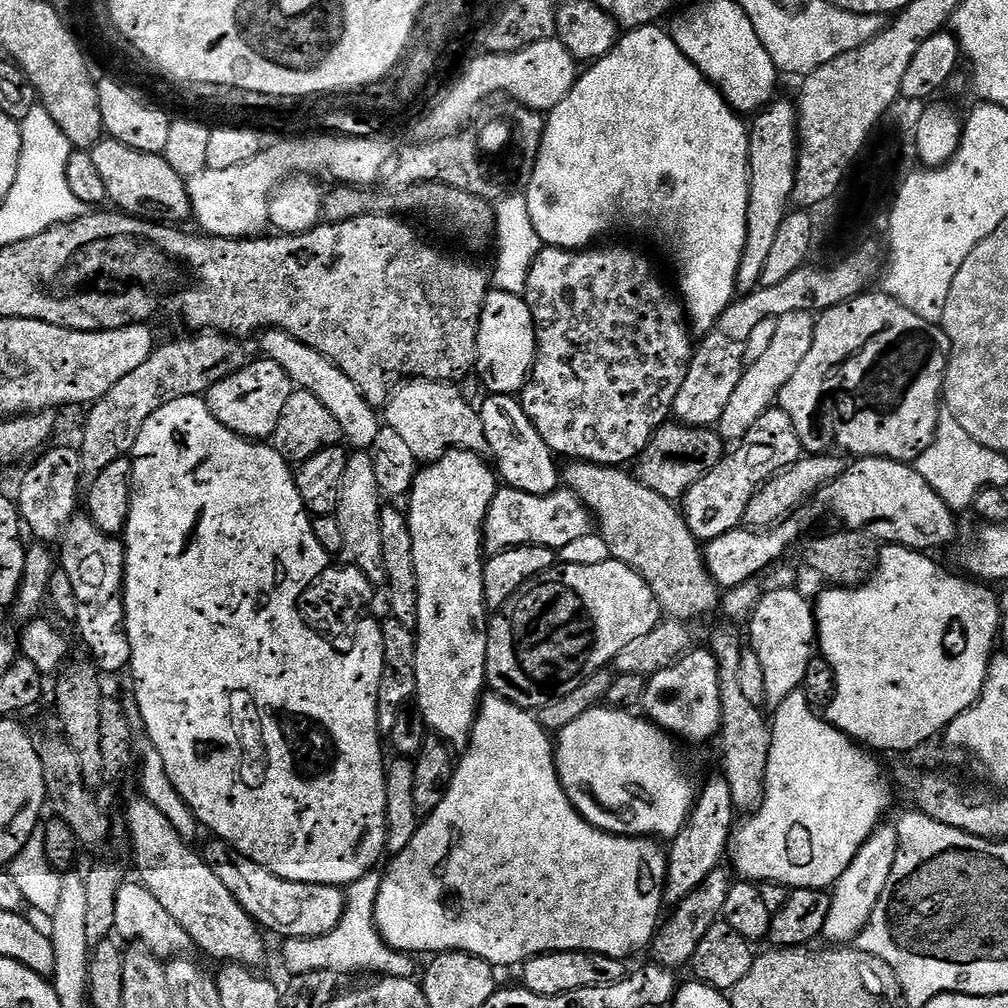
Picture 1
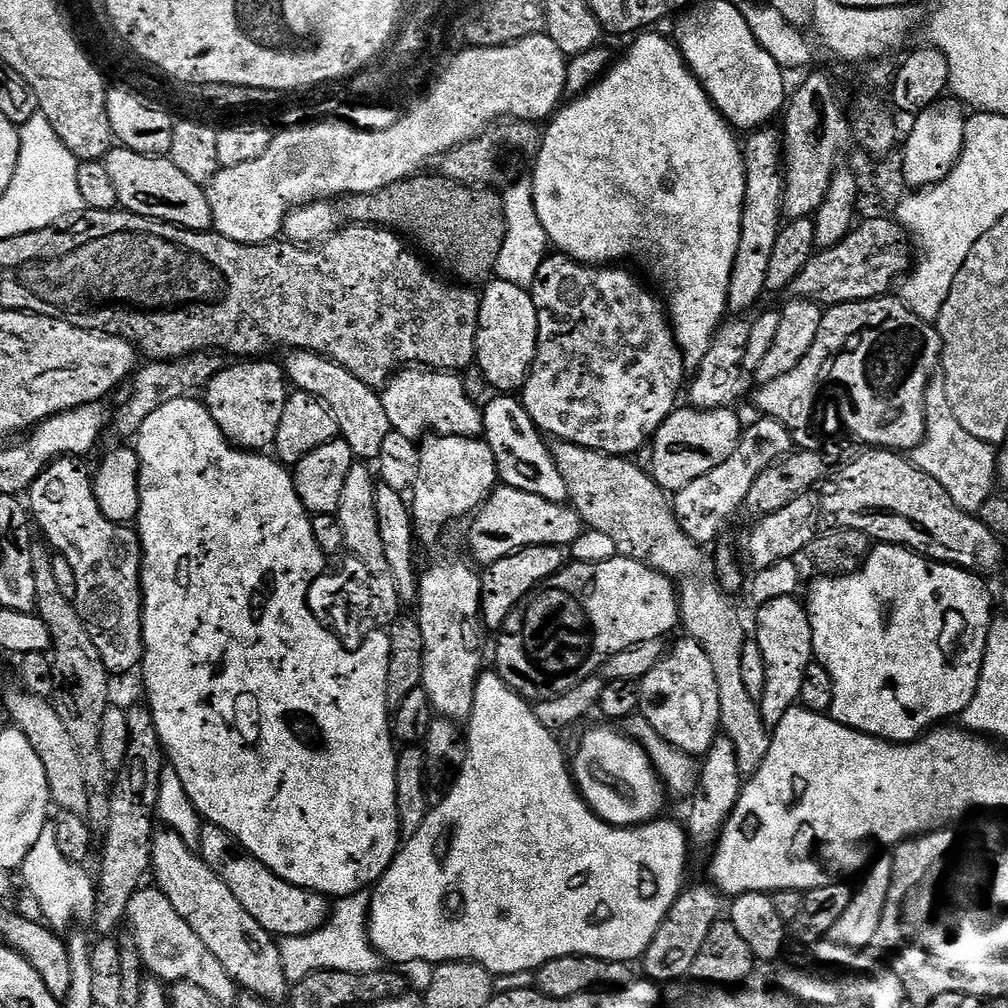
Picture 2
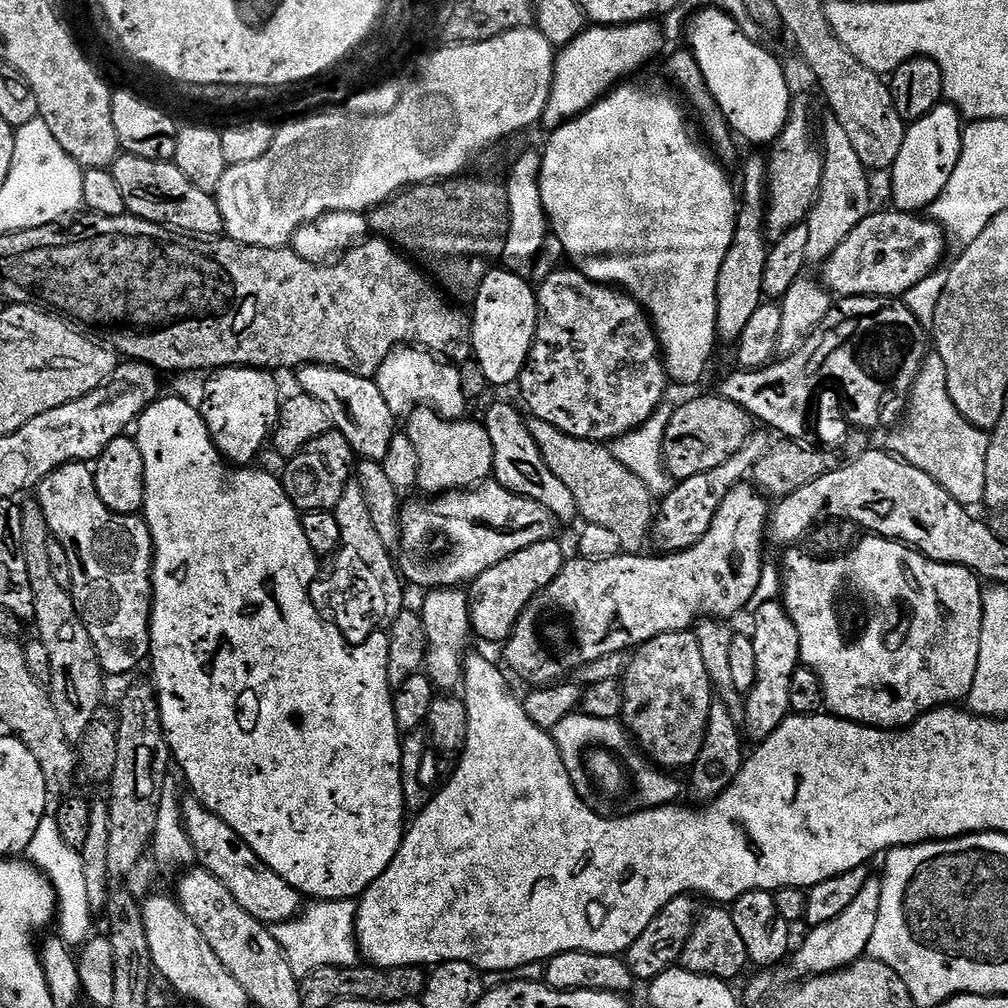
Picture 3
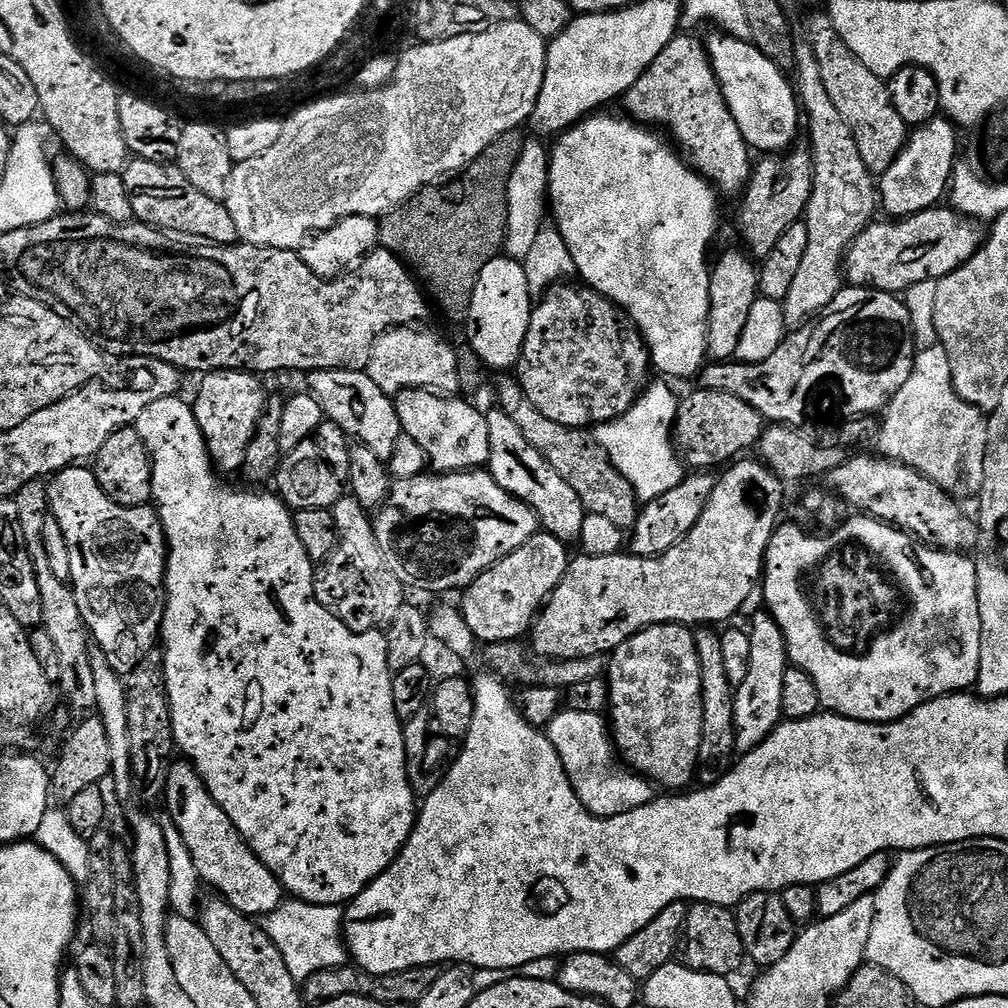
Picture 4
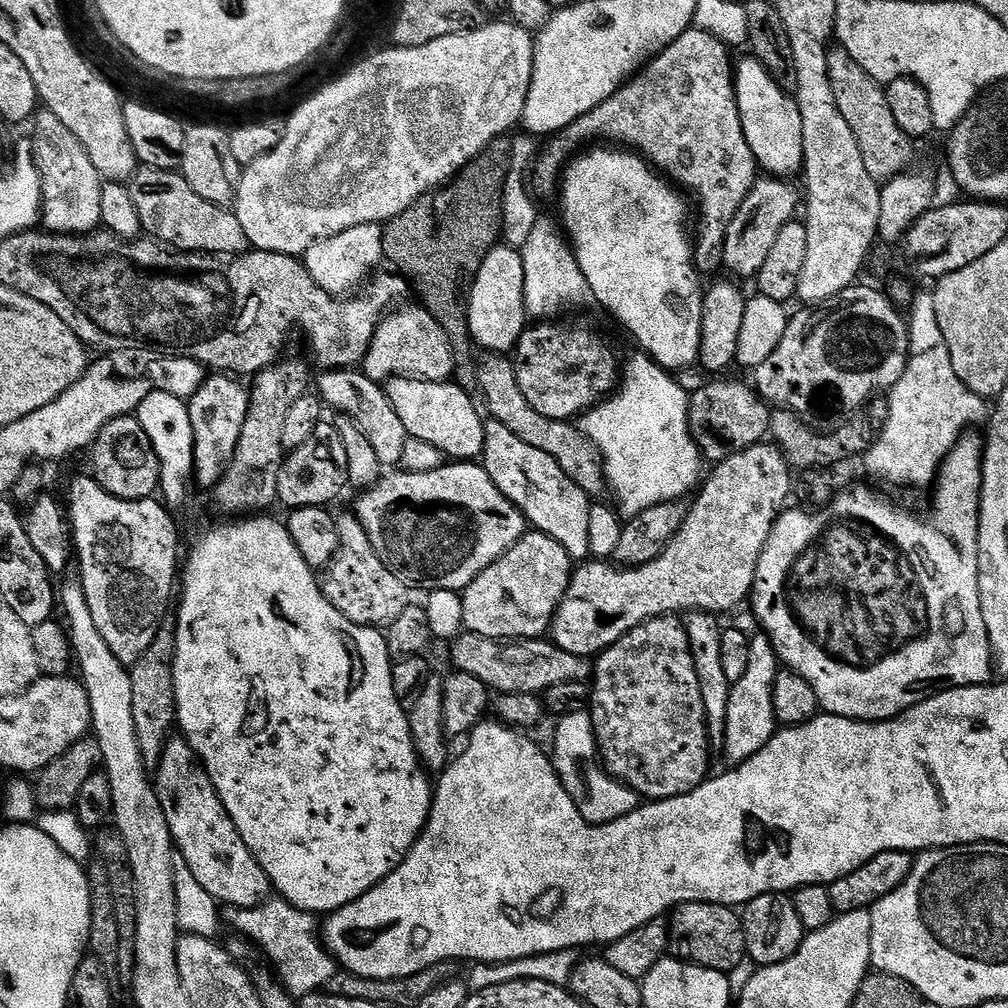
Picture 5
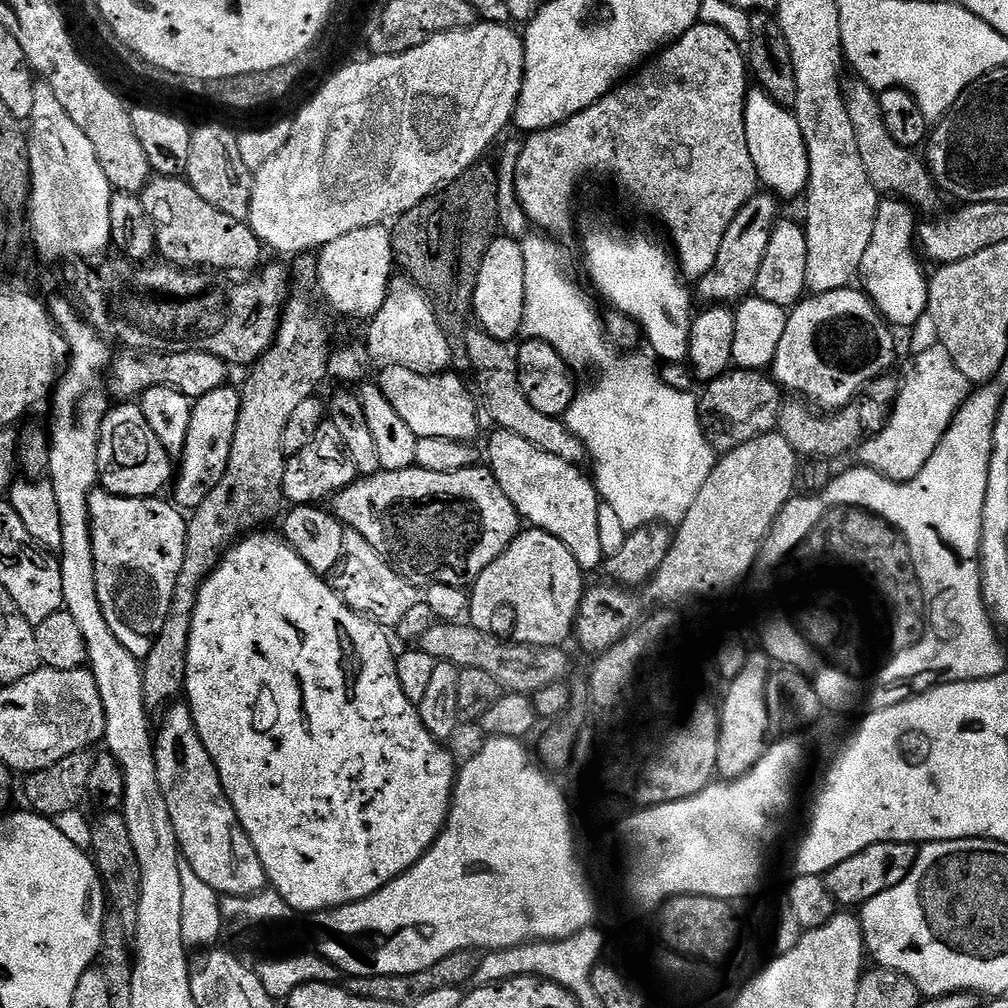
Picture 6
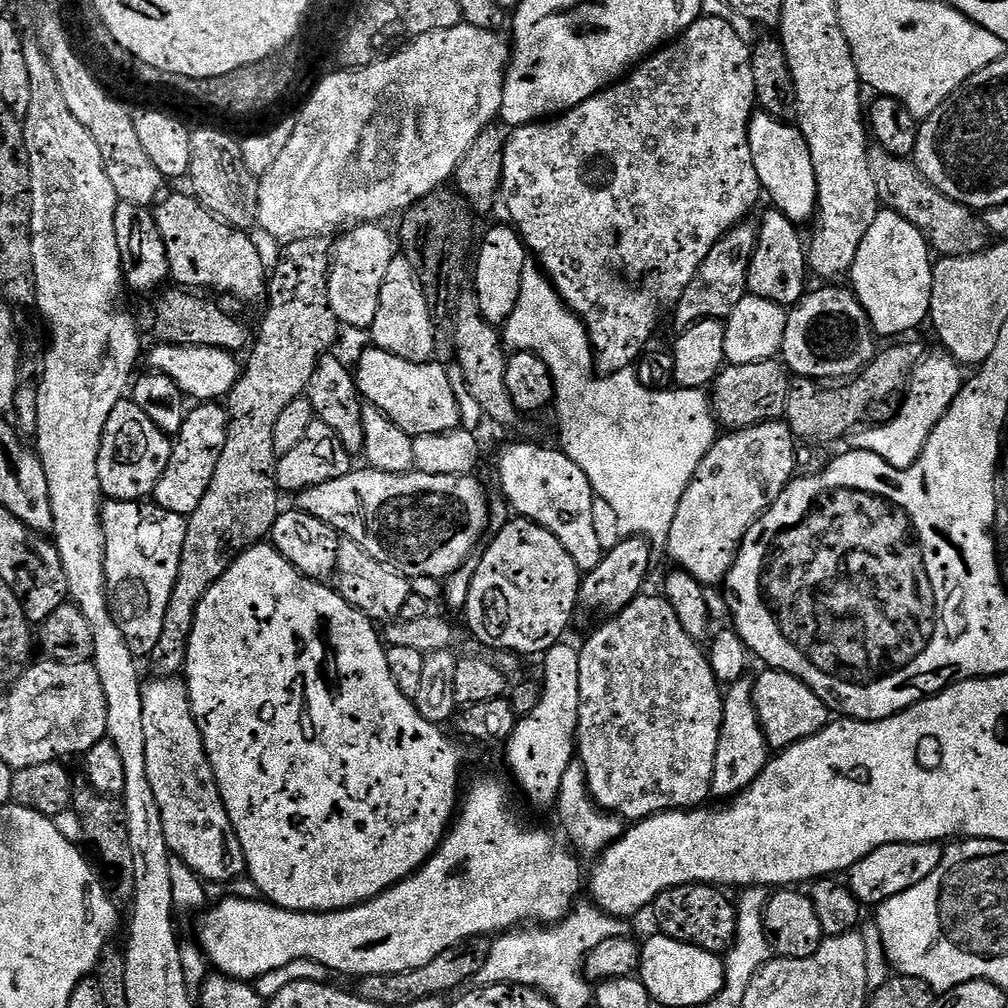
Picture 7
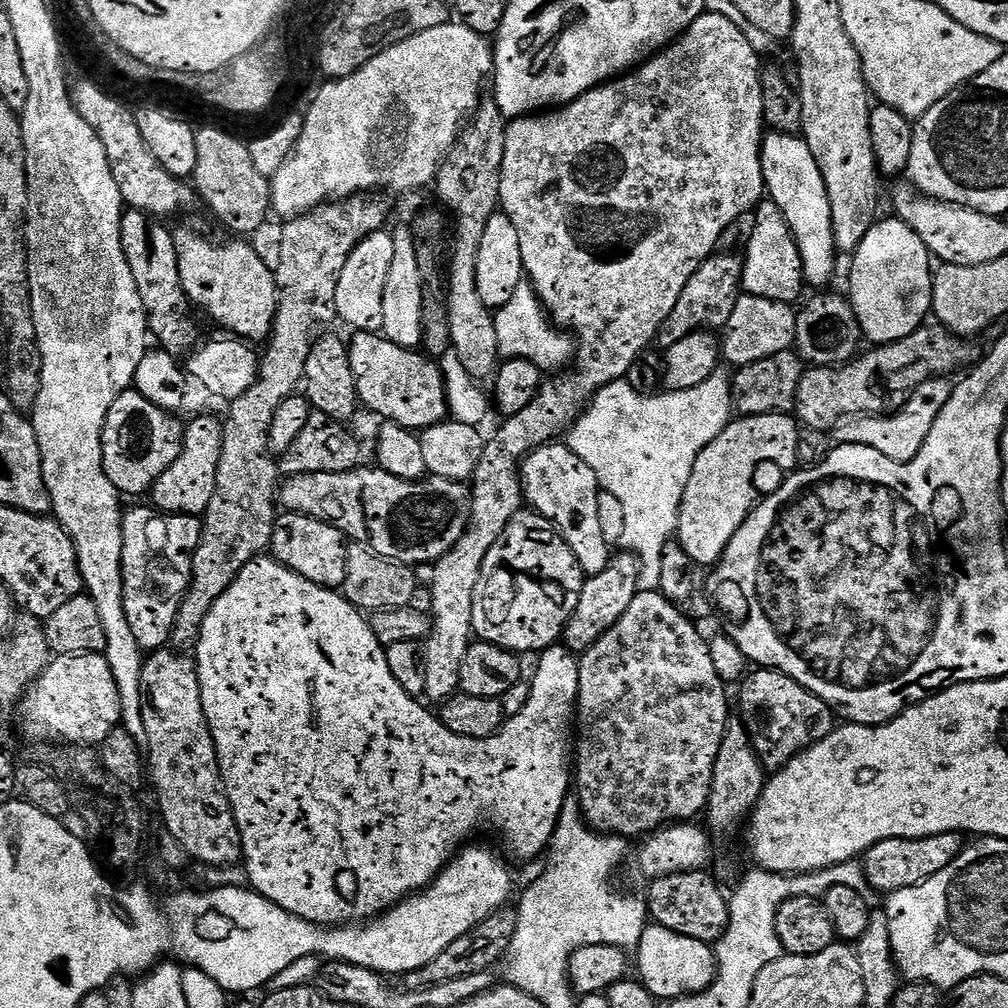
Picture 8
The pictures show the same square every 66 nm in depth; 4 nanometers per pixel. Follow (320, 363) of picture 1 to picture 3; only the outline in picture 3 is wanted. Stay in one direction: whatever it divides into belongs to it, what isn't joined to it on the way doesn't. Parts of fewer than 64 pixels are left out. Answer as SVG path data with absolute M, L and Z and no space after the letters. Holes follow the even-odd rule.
M305 364L295 373L300 383L299 391L305 396L318 398L330 414L335 431L340 432L350 442L360 460L379 460L383 462L390 450L390 442L397 435L397 417L392 415L382 390L378 390L375 379L355 376L337 368L327 368L321 364Z

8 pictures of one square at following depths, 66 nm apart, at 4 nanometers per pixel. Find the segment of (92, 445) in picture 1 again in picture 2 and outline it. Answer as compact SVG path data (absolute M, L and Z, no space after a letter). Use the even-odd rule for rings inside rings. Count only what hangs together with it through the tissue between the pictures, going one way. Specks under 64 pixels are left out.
M197 352L195 356L184 356L180 360L154 360L144 365L131 377L132 393L124 400L124 405L117 412L114 412L114 428L120 436L135 437L139 432L142 422L158 406L162 406L171 400L185 399L197 388L203 389L208 381L213 380L218 373L226 366L226 360L223 355L211 352Z

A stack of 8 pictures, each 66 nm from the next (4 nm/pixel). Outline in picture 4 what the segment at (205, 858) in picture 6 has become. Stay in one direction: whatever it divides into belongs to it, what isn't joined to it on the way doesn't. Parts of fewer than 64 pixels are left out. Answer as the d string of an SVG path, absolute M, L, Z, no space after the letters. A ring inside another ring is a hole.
M187 762L173 763L168 771L162 797L168 803L167 819L177 828L190 852L194 868L205 885L212 887L219 899L230 902L243 916L263 918L284 903L286 893L280 879L265 866L230 822L226 810L214 802L198 770Z

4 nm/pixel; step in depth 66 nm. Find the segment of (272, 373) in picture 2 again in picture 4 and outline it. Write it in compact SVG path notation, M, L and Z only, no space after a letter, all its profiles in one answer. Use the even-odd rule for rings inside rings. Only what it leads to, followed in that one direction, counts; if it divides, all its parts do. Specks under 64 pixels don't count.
M210 372L203 377L200 393L192 404L202 438L208 447L208 457L217 473L239 473L246 462L246 450L256 437L256 428L270 399L264 393L264 384L259 375L250 372Z

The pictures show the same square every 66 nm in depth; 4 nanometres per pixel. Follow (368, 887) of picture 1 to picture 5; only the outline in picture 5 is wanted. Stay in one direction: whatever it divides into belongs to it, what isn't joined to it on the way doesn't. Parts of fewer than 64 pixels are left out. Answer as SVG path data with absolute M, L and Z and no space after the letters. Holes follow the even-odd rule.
M269 898L253 908L225 907L222 916L240 931L237 933L243 939L255 947L257 944L264 951L265 958L269 960L265 961L271 965L280 983L293 996L303 998L312 992L327 989L330 978L336 976L336 958L324 947L321 933L318 931L318 920L313 913L304 912L285 900Z

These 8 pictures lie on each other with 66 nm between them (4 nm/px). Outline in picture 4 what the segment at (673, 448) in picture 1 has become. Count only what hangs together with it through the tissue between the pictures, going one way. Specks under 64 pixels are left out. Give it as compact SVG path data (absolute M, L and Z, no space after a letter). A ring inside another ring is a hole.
M696 390L693 396L688 396L685 400L683 397L679 401L674 440L682 449L683 463L689 469L716 470L712 468L719 469L743 457L747 448L755 449L765 427L764 417L758 414L758 410L754 410L754 406L742 402L742 398L714 390Z

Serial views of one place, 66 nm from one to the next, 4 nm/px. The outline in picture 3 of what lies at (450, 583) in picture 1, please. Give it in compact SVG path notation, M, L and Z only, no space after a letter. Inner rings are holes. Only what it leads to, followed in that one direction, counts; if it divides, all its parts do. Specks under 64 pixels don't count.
M415 408L407 417L406 435L414 447L418 449L418 478L416 483L419 491L424 494L445 494L447 492L462 492L483 484L493 475L494 442L490 442L490 434L484 429L483 423L476 424L469 418L447 420L438 415L432 408ZM437 588L429 591L424 600L422 615L428 639L426 675L440 690L456 690L464 679L464 658L470 651L468 643L474 640L472 609L467 591L455 588Z

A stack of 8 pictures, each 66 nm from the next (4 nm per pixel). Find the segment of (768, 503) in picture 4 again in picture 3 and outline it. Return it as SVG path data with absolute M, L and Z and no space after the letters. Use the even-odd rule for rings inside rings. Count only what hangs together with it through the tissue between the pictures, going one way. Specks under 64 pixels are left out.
M741 482L722 498L718 514L714 514L714 522L710 522L710 530L706 530L694 546L683 548L681 552L668 552L664 556L621 554L605 560L569 559L558 578L522 610L512 635L503 645L507 671L532 684L528 686L552 686L563 681L567 672L574 674L586 666L586 662L594 662L605 654L635 650L647 640L658 638L658 634L689 631L701 618L738 615L757 599L756 591L764 576L764 540L766 544L770 519L767 502L765 493L755 483Z

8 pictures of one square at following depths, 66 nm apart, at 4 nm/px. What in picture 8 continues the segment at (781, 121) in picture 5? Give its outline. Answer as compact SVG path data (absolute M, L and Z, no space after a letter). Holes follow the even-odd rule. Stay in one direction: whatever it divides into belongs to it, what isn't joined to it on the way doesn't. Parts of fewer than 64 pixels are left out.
M769 131L760 148L762 174L767 199L782 210L786 222L796 239L802 258L804 278L809 285L820 290L823 284L832 280L836 272L838 249L834 238L834 222L830 218L830 198L826 194L826 182L822 182L822 170L810 154L810 146L799 135L787 136L781 132Z

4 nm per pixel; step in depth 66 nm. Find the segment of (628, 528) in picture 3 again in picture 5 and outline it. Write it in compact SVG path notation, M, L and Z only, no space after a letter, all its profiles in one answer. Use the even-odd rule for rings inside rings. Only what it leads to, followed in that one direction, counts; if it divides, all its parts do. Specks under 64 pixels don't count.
M484 354L478 360L478 389L479 395L484 395L483 407L488 407L487 415L493 420L502 422L513 434L518 434L522 442L534 446L534 450L542 450L542 454L550 454L558 466L562 466L570 482L577 484L589 498L600 498L606 492L604 478L604 462L600 459L599 452L581 432L575 423L566 420L551 420L546 414L538 414L530 402L526 402L522 390L518 390L518 374L516 365L507 355Z

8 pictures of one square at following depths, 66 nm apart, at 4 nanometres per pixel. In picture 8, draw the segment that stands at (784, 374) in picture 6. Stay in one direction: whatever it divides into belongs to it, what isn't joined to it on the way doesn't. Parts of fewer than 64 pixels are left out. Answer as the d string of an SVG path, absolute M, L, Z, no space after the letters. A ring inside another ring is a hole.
M816 294L804 309L801 307L797 311L795 351L805 365L818 368L830 368L855 360L862 348L862 333L851 301L843 295L820 295L824 294Z

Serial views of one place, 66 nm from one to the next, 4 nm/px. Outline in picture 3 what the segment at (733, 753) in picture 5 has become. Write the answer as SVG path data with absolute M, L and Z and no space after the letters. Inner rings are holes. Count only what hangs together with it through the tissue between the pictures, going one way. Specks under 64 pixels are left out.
M779 599L768 600L765 604L757 603L756 625L750 629L754 642L754 654L758 654L758 678L754 686L744 696L743 727L749 741L763 742L782 726L782 722L792 712L790 690L794 682L794 670L801 667L798 626L790 618Z

